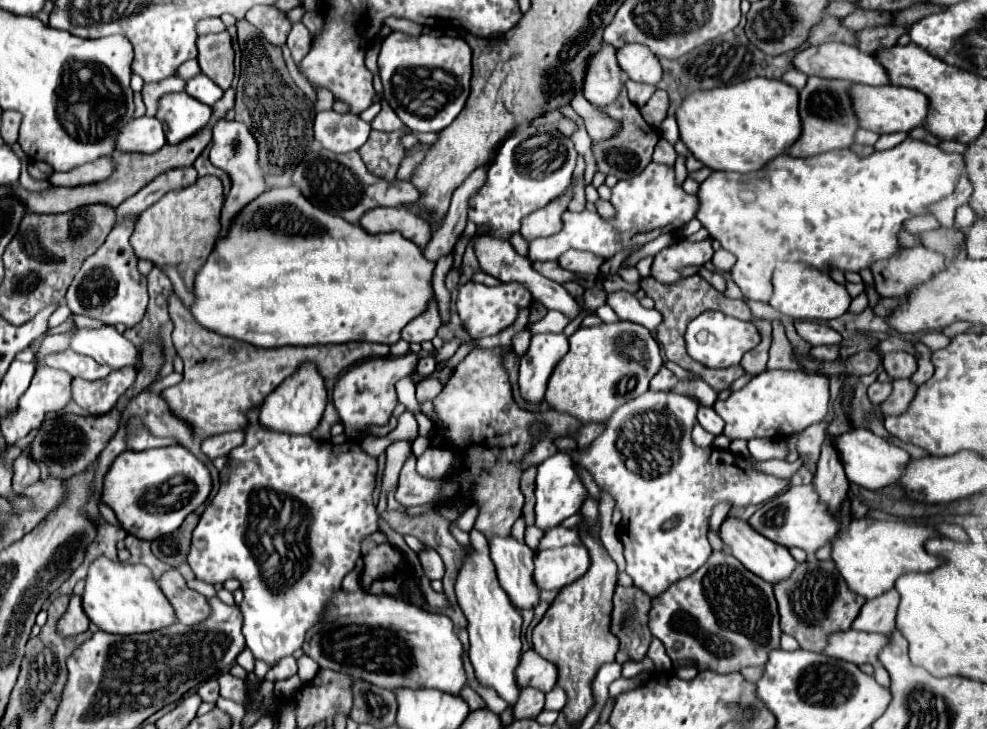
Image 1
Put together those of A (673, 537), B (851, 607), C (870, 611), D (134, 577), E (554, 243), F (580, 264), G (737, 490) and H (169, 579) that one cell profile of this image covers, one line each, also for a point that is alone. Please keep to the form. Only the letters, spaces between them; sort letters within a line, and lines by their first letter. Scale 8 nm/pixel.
A G
B
C
D
E
F
H

